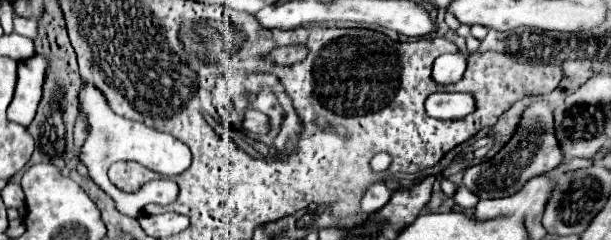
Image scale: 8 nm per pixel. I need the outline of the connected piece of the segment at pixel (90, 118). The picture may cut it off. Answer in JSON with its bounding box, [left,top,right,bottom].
[78,83,192,217]

